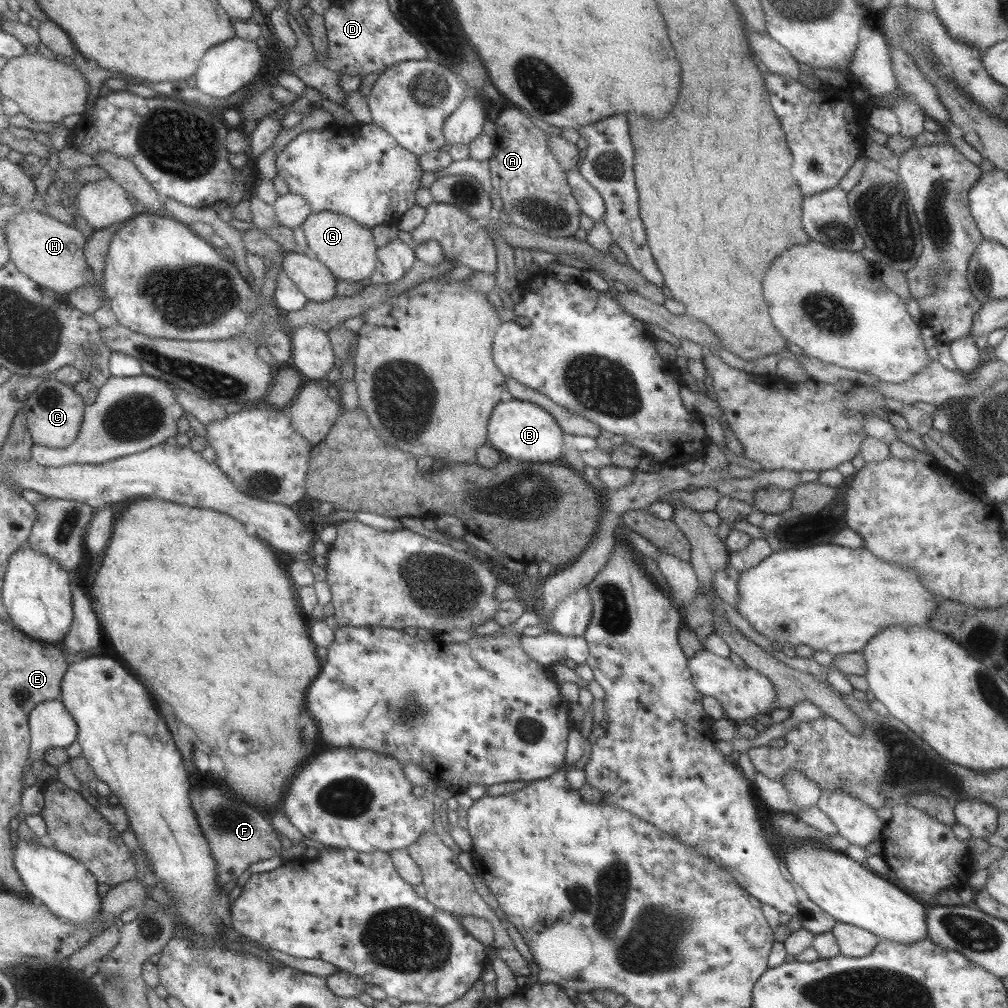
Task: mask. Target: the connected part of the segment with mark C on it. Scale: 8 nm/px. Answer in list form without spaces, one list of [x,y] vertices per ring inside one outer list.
[[[50,377],[40,383],[33,393],[28,395],[23,406],[30,437],[35,444],[47,448],[65,448],[75,440],[79,432],[86,404],[71,386],[58,380]]]

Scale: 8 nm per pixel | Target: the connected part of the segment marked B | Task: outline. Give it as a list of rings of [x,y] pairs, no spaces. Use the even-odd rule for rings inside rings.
[[[512,399],[499,402],[488,416],[487,444],[498,450],[504,458],[531,462],[562,461],[563,431],[555,419],[540,406]]]

